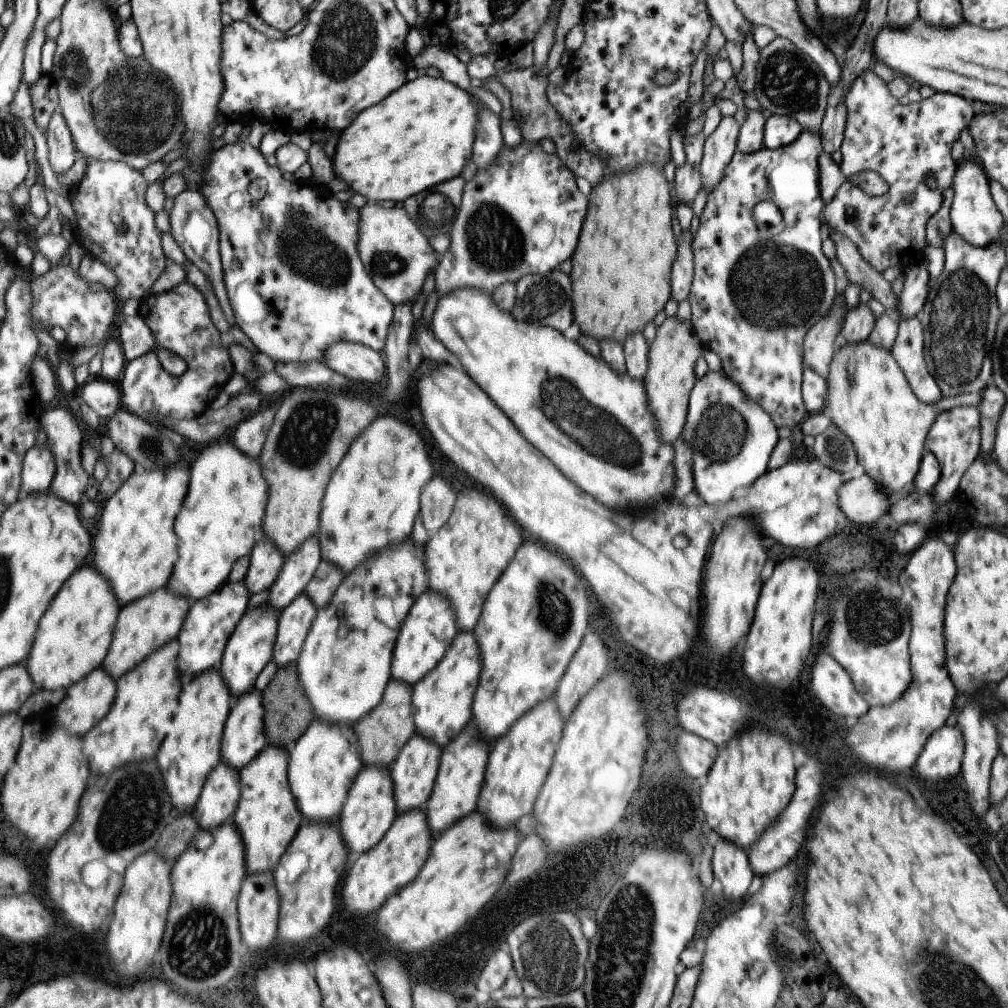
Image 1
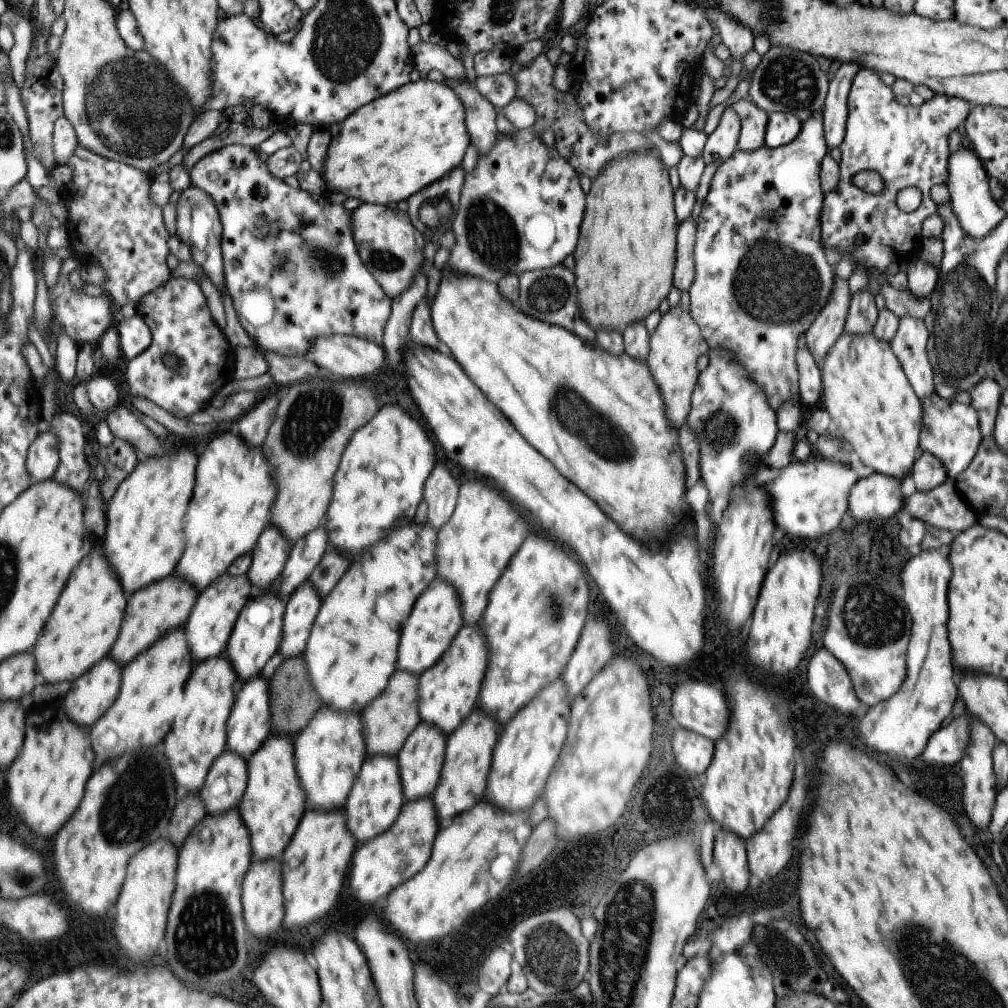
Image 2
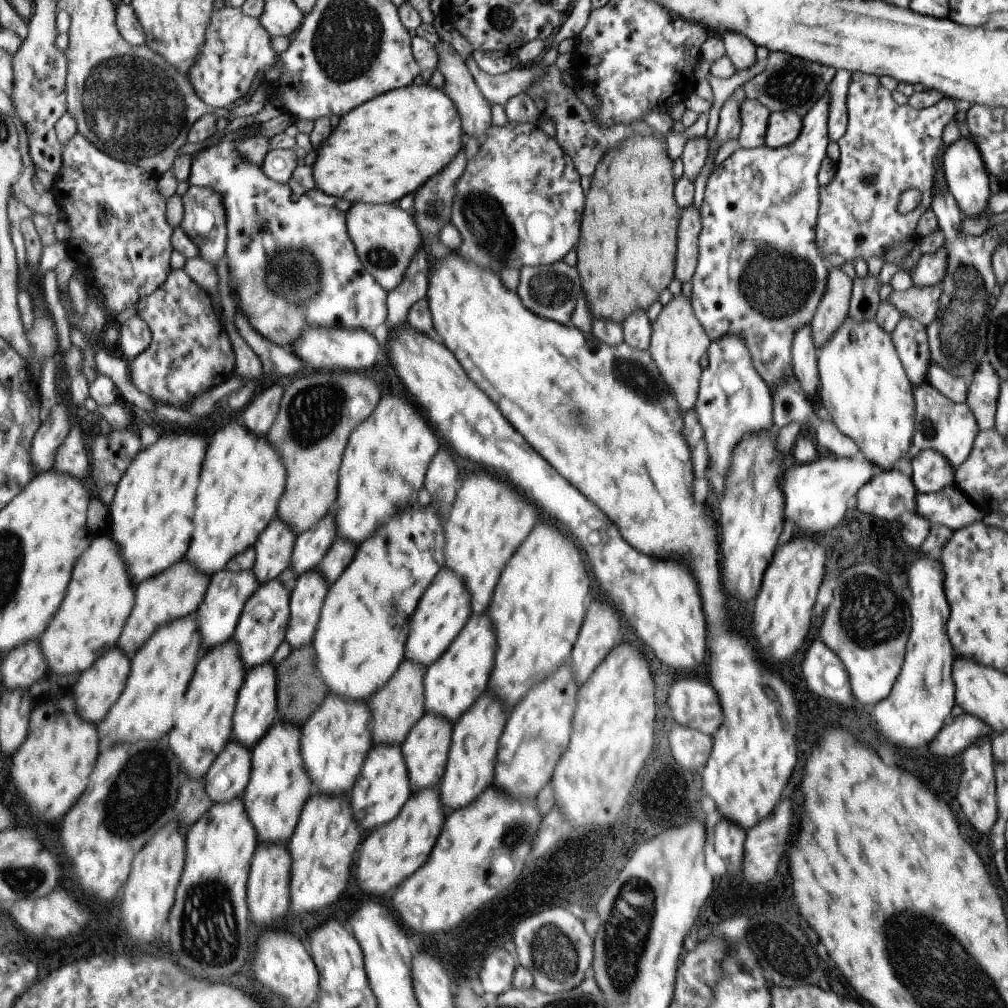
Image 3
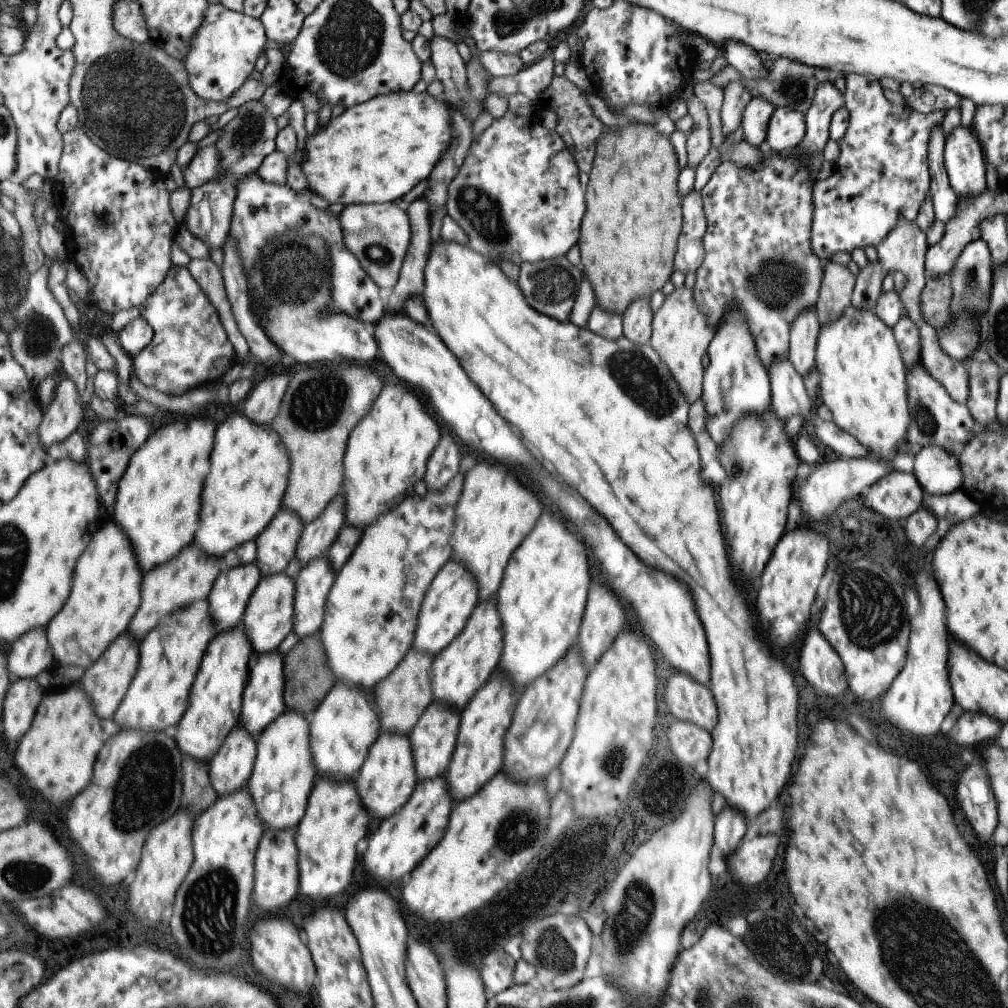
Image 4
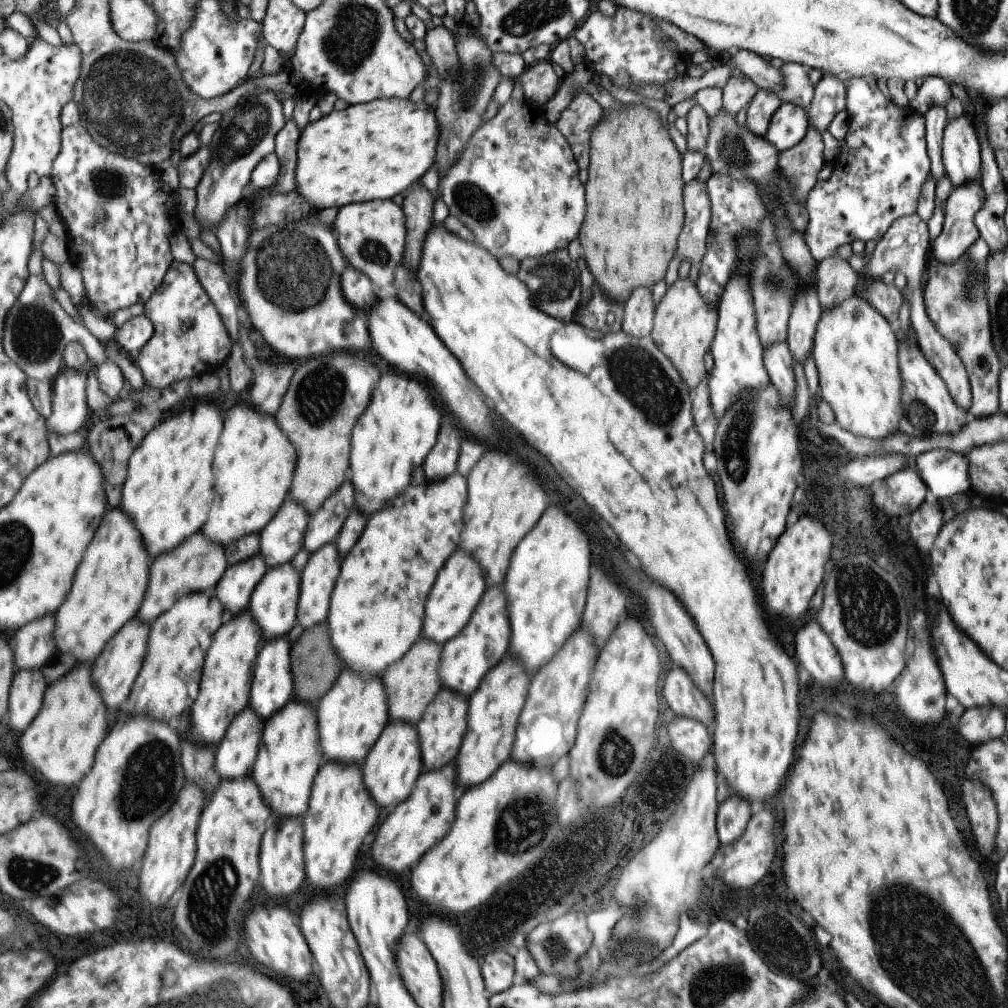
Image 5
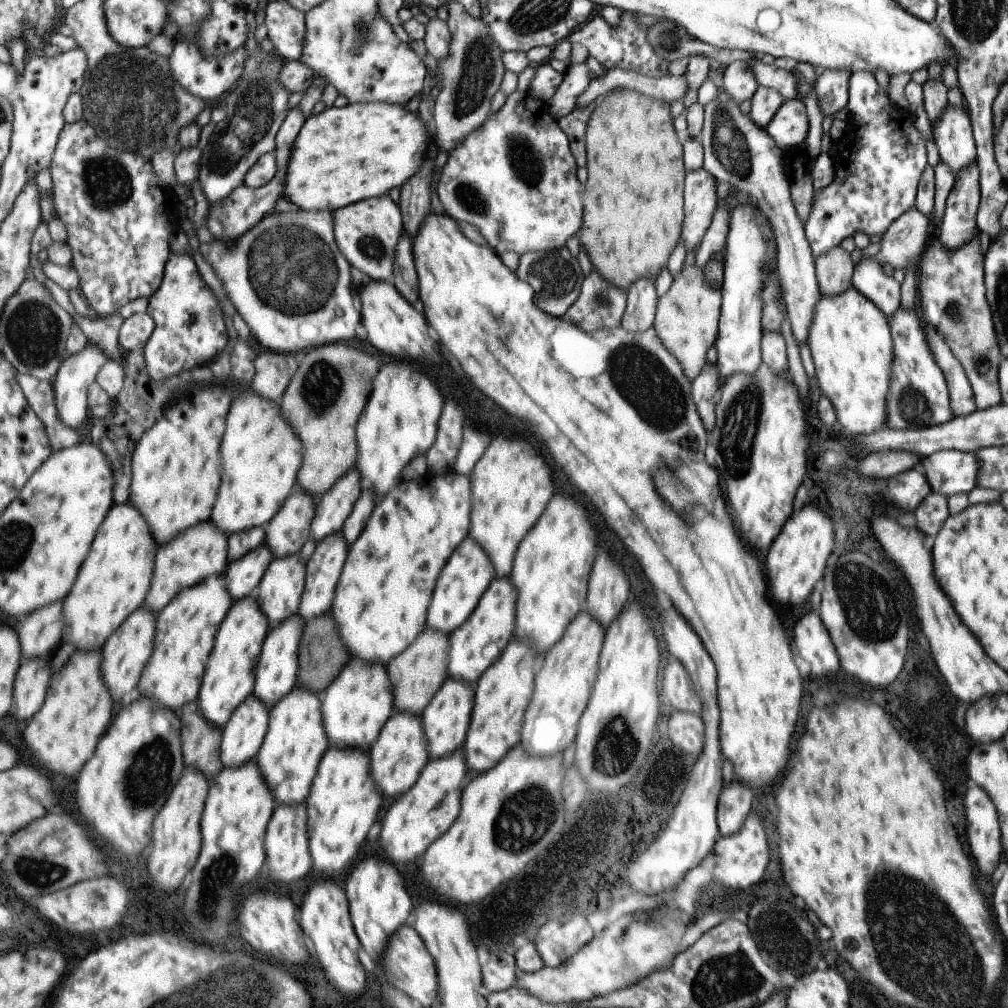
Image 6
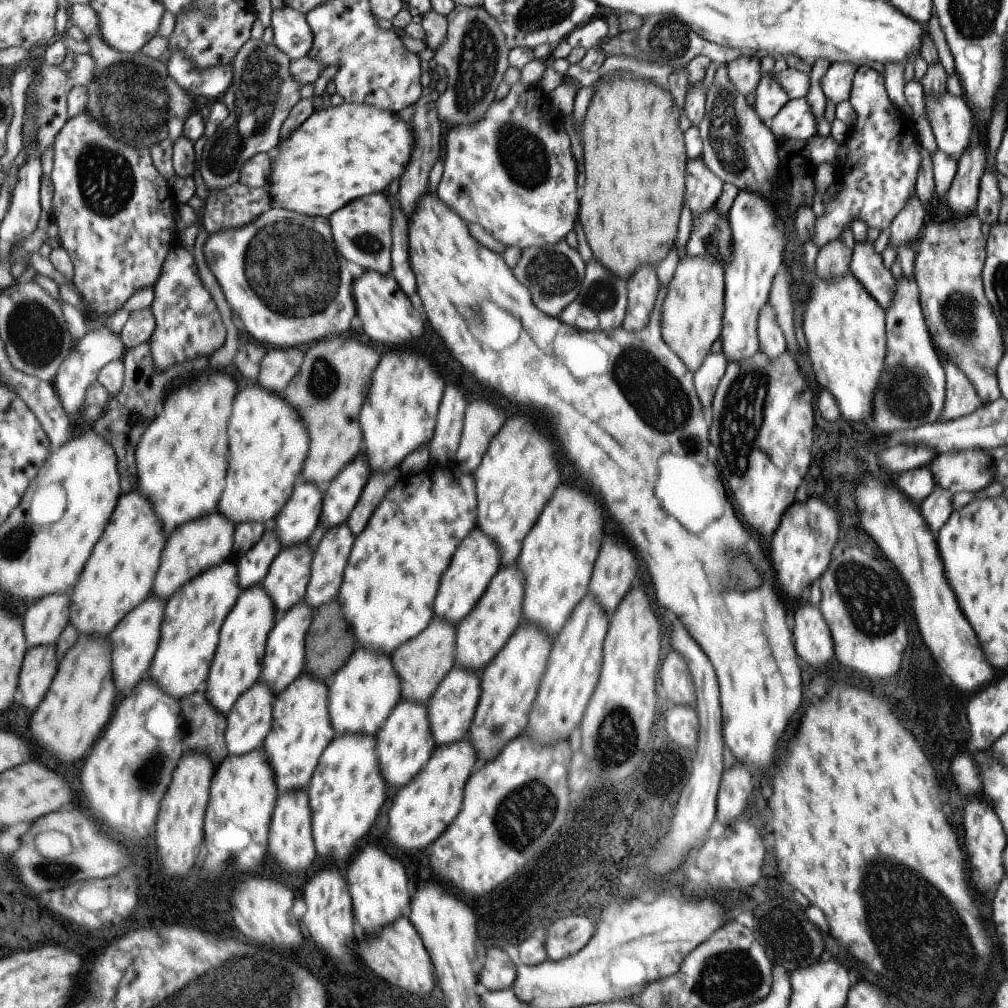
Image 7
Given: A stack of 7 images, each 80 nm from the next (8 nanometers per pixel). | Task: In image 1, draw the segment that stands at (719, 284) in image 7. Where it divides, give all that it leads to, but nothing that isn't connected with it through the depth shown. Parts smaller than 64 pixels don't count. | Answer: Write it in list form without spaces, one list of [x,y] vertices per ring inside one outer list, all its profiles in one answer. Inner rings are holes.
[[[672,315],[665,317],[656,328],[655,336],[648,346],[647,368],[643,382],[647,390],[648,407],[658,422],[662,442],[672,444],[682,433],[688,396],[696,381],[693,365],[704,349],[690,321],[680,321]]]

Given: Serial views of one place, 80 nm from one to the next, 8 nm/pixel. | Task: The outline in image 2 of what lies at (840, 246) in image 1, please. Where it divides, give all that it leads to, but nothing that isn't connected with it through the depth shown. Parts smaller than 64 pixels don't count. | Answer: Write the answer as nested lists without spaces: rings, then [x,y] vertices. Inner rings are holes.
[[[889,283],[880,286],[879,294],[885,299],[884,308],[898,317],[911,317],[922,321],[929,318],[930,300],[917,298],[909,289],[895,290]]]

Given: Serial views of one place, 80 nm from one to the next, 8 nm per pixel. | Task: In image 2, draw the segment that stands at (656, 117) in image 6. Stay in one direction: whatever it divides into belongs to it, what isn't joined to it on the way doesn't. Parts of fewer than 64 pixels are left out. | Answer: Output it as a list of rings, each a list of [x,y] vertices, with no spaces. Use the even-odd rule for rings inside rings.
[[[651,146],[647,150],[639,148],[616,156],[602,166],[591,182],[591,189],[587,194],[587,218],[583,222],[583,238],[579,242],[579,250],[575,252],[575,272],[581,292],[581,312],[593,328],[611,328],[621,333],[627,325],[634,324],[633,320],[641,320],[651,310],[657,309],[672,286],[678,220],[667,171]],[[595,276],[603,276],[603,284],[597,284]]]

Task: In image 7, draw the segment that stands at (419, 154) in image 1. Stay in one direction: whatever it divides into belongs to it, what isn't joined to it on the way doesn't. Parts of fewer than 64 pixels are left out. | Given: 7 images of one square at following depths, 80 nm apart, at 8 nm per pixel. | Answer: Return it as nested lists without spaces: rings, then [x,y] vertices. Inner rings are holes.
[[[343,102],[340,105],[328,106],[320,111],[315,111],[289,138],[283,139],[272,153],[272,172],[270,175],[270,183],[268,192],[272,197],[272,207],[279,209],[288,209],[289,211],[306,215],[309,217],[330,217],[335,212],[343,209],[347,204],[367,196],[367,194],[387,193],[389,182],[397,178],[399,174],[403,174],[411,161],[414,153],[414,129],[411,121],[403,122],[397,114],[392,111],[374,107],[373,105],[357,105],[355,103]]]

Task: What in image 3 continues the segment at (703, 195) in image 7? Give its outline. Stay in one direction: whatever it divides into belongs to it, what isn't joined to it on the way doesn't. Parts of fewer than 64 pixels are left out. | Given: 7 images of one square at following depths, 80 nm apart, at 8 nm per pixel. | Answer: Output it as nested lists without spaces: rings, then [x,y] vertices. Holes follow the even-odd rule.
[[[693,204],[682,208],[679,214],[673,276],[682,283],[691,279],[698,263],[700,214]]]

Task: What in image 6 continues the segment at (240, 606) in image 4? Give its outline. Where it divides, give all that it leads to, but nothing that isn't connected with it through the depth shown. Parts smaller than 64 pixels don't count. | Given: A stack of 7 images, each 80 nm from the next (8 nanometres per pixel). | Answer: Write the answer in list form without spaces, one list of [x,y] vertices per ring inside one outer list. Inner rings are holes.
[[[265,543],[245,558],[231,563],[227,574],[227,588],[233,596],[233,602],[241,598],[255,596],[267,570],[275,560],[274,553]]]

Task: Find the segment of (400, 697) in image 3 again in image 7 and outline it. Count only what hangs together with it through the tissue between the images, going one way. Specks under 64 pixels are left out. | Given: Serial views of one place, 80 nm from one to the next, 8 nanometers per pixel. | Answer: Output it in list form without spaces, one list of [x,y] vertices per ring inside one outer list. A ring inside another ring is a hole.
[[[437,615],[418,637],[404,642],[393,652],[392,658],[402,678],[402,696],[418,703],[427,703],[434,696],[442,680],[456,665],[456,645],[458,644],[458,624]]]

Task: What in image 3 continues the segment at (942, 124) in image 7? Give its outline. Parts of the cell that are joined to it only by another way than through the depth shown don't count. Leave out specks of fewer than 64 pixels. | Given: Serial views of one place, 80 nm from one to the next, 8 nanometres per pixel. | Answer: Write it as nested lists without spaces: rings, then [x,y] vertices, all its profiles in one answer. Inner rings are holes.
[[[958,137],[955,142],[943,148],[939,163],[942,166],[946,187],[955,199],[962,216],[967,218],[980,217],[986,211],[986,200],[990,190],[988,187],[989,174],[983,166],[976,144],[969,138]]]

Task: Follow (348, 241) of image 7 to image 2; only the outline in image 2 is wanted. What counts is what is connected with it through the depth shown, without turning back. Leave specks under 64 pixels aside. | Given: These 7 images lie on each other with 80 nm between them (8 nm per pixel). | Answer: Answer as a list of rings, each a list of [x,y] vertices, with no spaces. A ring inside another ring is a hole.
[[[361,203],[353,210],[353,232],[362,259],[391,298],[398,297],[414,284],[425,262],[423,234],[413,226],[407,211],[387,205]]]

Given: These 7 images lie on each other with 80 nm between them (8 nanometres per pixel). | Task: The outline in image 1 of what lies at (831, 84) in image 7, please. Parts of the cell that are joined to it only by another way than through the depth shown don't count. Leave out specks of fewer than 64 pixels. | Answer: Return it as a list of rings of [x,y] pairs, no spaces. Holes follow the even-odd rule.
[[[803,129],[793,142],[776,149],[768,149],[762,146],[759,150],[749,154],[743,154],[736,150],[731,160],[724,166],[716,185],[713,185],[712,189],[706,194],[707,201],[698,216],[699,225],[695,233],[692,234],[691,246],[692,255],[694,256],[694,273],[690,284],[690,291],[687,295],[691,311],[691,326],[694,328],[694,332],[699,337],[704,348],[717,354],[724,373],[739,385],[743,394],[758,402],[759,406],[762,406],[762,409],[767,411],[767,414],[771,417],[777,429],[780,426],[786,426],[789,431],[797,424],[799,425],[807,414],[800,395],[803,337],[807,330],[811,328],[811,325],[816,323],[829,310],[836,297],[839,286],[833,276],[831,267],[829,267],[829,260],[825,258],[821,250],[823,236],[825,234],[824,225],[821,220],[824,204],[819,196],[818,187],[817,159],[821,151],[823,150],[820,137],[816,132],[807,129]],[[761,201],[769,201],[779,209],[783,226],[778,234],[770,234],[768,226],[756,226],[752,210],[754,205]]]

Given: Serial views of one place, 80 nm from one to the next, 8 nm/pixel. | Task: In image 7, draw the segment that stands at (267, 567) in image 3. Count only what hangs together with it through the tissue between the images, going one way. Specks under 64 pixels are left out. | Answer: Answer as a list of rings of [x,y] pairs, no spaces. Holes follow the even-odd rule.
[[[303,477],[298,481],[290,500],[274,520],[284,548],[307,543],[322,520],[324,502],[323,486]]]

